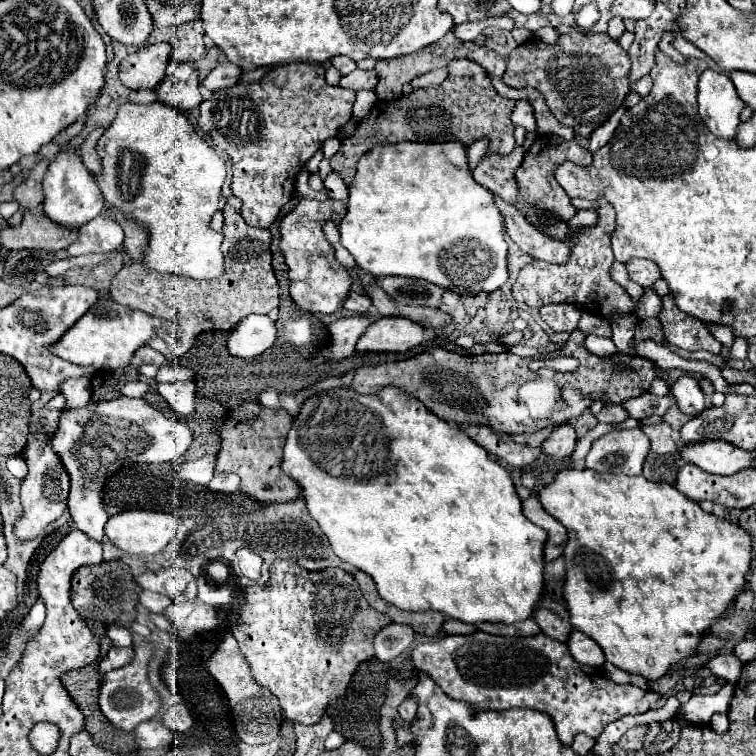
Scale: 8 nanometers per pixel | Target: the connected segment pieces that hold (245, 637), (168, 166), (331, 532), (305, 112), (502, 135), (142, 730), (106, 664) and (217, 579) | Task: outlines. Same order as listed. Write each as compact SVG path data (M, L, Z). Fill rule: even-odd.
M276 559L270 565L270 581L266 585L246 587L242 589L242 597L244 603L238 611L240 619L230 627L230 633L250 665L254 681L278 697L284 717L302 725L318 723L328 703L346 693L356 667L374 657L374 635L390 623L388 615L374 611L366 603L350 573L342 569L306 571L286 559Z
M124 103L118 109L116 119L100 137L96 151L102 159L102 175L98 177L98 187L104 201L118 207L150 231L150 243L142 263L154 271L176 273L190 279L214 279L224 273L224 257L220 251L222 235L210 231L208 223L218 209L220 189L226 179L224 159L194 131L188 119L174 111L166 103Z
M350 387L330 389L316 393L308 397L300 409L300 413L294 417L292 429L288 431L286 445L284 445L284 457L282 457L282 471L290 475L302 489L302 497L306 501L306 507L310 511L310 517L318 523L318 527L324 531L324 535L330 541L330 547L334 553L354 565L356 569L368 573L380 597L396 605L402 611L440 611L446 617L460 619L464 623L478 623L478 621L502 621L502 623L516 623L532 617L532 611L536 603L540 601L542 585L544 585L544 543L546 543L546 531L532 525L522 515L522 505L516 495L514 483L508 475L508 471L494 461L484 447L474 443L464 431L460 431L456 425L446 423L438 419L430 409L422 407L416 399L406 399L402 391L396 387L386 387L386 391L378 391L378 395L358 395Z
M290 63L290 65L284 65L284 67L276 67L272 69L262 81L258 83L240 83L240 85L234 85L234 87L226 87L222 91L216 91L212 93L210 99L202 101L200 103L200 119L198 119L198 125L200 129L212 139L212 143L222 149L224 153L228 153L230 161L232 161L232 193L242 199L244 207L242 207L242 217L244 221L250 225L250 227L270 227L272 221L278 217L280 209L284 207L284 203L288 203L292 199L292 191L294 191L294 183L296 183L296 177L298 173L302 171L304 163L322 147L322 141L328 139L328 137L334 137L338 135L340 127L342 127L342 119L348 121L352 117L352 107L354 107L354 99L356 95L348 89L342 89L342 87L330 87L326 81L324 81L324 67L320 63Z
M454 59L448 63L448 77L434 87L414 89L410 95L402 95L394 101L378 101L370 115L358 123L358 129L352 137L342 139L338 153L330 159L334 171L340 173L346 185L354 179L354 169L366 151L374 145L384 143L400 143L400 141L422 141L422 143L444 143L444 141L460 141L462 145L470 145L482 137L486 137L488 153L508 155L516 141L514 141L514 127L510 121L510 113L514 109L514 101L500 97L486 71L468 61L468 59Z
M150 719L140 723L134 729L134 737L136 737L136 745L142 749L156 749L156 747L168 747L172 745L172 741L176 739L176 733L168 731L162 723Z
M112 647L108 651L108 655L100 661L100 673L124 667L126 663L130 663L134 657L134 649L132 647Z
M214 561L214 563L210 563L210 565L206 567L206 573L208 573L208 577L210 577L214 583L218 583L218 585L230 581L230 567L228 567L226 563Z

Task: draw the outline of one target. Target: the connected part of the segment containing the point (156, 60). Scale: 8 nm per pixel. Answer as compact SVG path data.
M154 43L140 47L120 63L120 79L128 89L154 89L162 77L170 57L170 43Z

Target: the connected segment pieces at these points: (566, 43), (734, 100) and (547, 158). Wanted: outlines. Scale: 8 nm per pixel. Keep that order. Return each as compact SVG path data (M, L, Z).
M560 25L558 31L558 43L548 45L536 39L518 45L508 57L504 81L510 87L538 89L560 123L572 127L578 135L588 137L620 107L626 97L630 59L618 41L606 35L582 33L566 25Z
M706 69L698 81L698 113L706 127L724 139L736 137L740 113L746 105L736 95L734 83L726 73Z
M538 135L538 139L526 151L524 163L516 171L516 181L520 187L520 203L530 203L530 205L516 205L516 207L522 215L530 215L532 223L538 213L552 213L564 221L568 221L576 213L576 209L570 205L570 197L554 179L556 167L562 165L564 161L574 161L576 165L590 165L592 153L588 149L584 149L576 139L572 139L572 141L564 141L558 137L550 139L550 135Z

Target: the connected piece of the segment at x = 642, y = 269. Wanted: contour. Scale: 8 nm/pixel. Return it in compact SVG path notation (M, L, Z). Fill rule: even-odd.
M630 259L630 261L626 263L626 269L628 269L628 277L630 277L634 283L642 285L644 289L652 287L652 283L654 283L656 279L660 279L658 265L650 263L648 259Z

